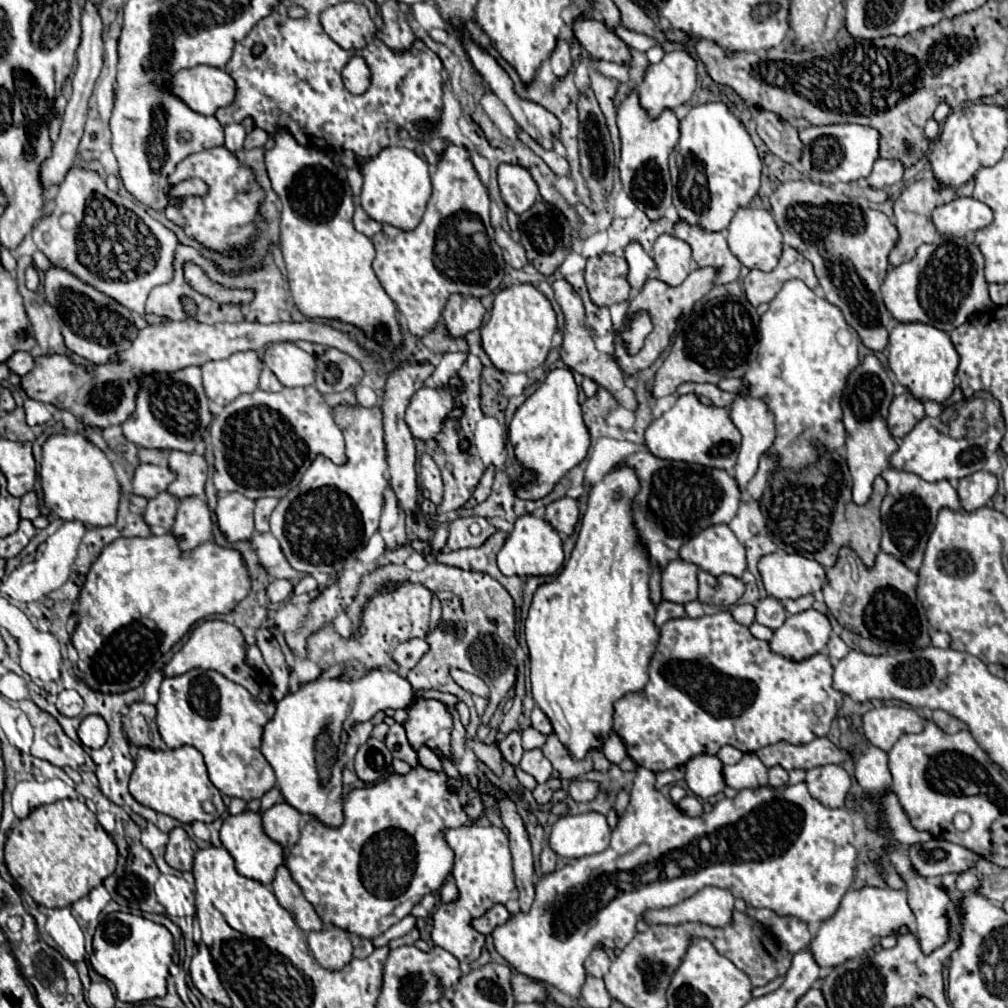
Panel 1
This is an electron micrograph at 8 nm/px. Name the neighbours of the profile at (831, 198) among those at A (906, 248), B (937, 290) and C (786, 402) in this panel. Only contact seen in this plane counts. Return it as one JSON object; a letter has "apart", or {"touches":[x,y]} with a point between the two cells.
{"A":{"touches":[895,241]},"B":{"touches":[883,297]},"C":{"touches":[843,316]}}

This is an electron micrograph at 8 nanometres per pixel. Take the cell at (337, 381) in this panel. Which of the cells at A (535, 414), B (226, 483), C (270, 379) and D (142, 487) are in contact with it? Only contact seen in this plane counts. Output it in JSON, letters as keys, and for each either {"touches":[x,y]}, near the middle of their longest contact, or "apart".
{"A":"apart","B":{"touches":[318,390]},"C":"apart","D":"apart"}

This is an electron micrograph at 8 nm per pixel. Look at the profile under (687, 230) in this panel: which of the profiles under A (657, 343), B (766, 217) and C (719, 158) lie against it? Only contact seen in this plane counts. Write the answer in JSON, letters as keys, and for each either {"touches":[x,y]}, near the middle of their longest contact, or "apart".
{"A":{"touches":[709,267]},"B":{"touches":[731,249]},"C":{"touches":[700,226]}}

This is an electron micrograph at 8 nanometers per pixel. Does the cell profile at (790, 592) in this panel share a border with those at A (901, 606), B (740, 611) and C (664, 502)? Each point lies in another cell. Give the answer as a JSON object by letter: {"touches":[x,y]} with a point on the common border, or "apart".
{"A":{"touches":[825,581]},"B":"apart","C":"apart"}

